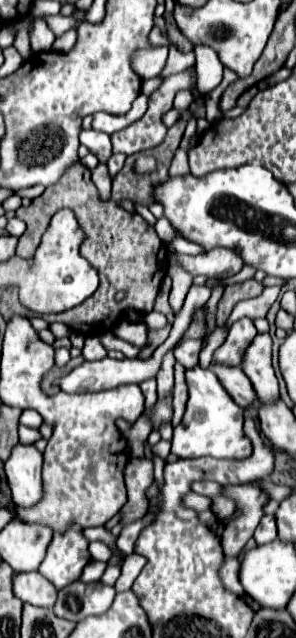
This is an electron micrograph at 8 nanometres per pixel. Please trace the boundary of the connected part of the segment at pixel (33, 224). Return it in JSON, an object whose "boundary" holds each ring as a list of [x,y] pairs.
{"boundary":[[[192,110],[182,112],[180,120],[168,128],[168,134],[164,138],[164,142],[152,150],[148,150],[148,154],[156,154],[158,160],[158,168],[154,174],[146,174],[146,176],[138,176],[132,172],[134,160],[136,156],[128,156],[124,168],[114,176],[112,182],[112,198],[110,200],[100,200],[100,194],[96,190],[96,186],[90,180],[90,170],[86,166],[82,166],[80,162],[72,164],[62,178],[48,186],[44,190],[42,196],[34,198],[30,206],[20,206],[16,210],[16,218],[26,222],[26,232],[18,238],[16,254],[22,258],[30,258],[34,255],[40,238],[44,234],[44,230],[50,224],[50,218],[62,210],[62,208],[70,208],[80,224],[80,228],[84,230],[86,238],[82,242],[82,256],[100,272],[100,288],[94,292],[94,296],[90,296],[86,302],[82,302],[76,308],[70,308],[66,312],[60,314],[46,314],[44,320],[46,322],[64,322],[70,330],[76,330],[84,336],[90,334],[106,334],[110,330],[114,330],[114,326],[122,320],[122,316],[128,310],[138,310],[138,312],[148,312],[154,308],[154,298],[160,292],[160,284],[166,276],[166,260],[168,256],[164,254],[164,244],[160,244],[160,238],[156,234],[156,230],[152,226],[148,226],[140,216],[136,214],[128,214],[120,202],[122,200],[132,200],[134,204],[144,204],[150,206],[156,202],[154,198],[154,190],[156,186],[164,184],[164,180],[168,180],[168,168],[172,164],[174,152],[180,146],[186,122],[196,116]]]}

